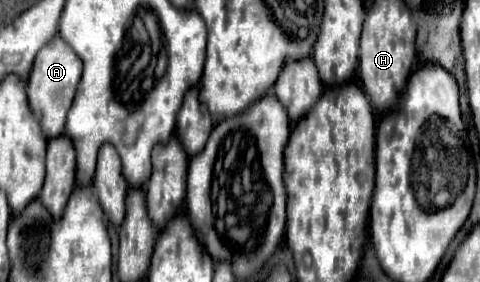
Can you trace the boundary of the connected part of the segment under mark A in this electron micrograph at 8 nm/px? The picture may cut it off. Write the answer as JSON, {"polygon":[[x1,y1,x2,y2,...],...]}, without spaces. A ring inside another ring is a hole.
{"polygon":[[61,35,53,37,53,41,49,41,49,45,45,45,41,53,37,53,37,61,33,63,33,73,29,75,27,81,27,95,33,113,41,121,41,129,49,139,61,135,65,129,65,117,73,103,75,89,81,81,81,69,83,69,81,59,77,57,77,53,73,53,73,49,69,49,69,45,65,45]]}

